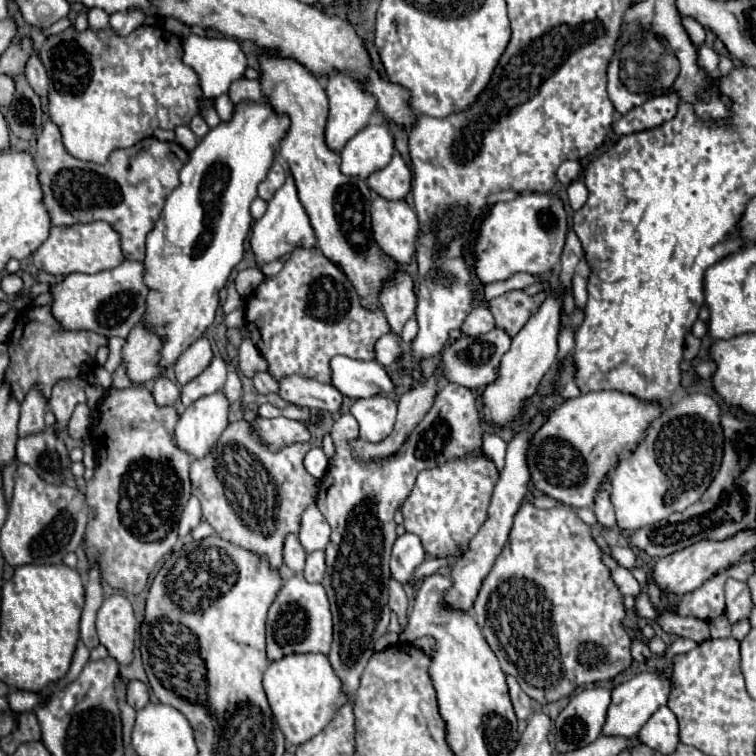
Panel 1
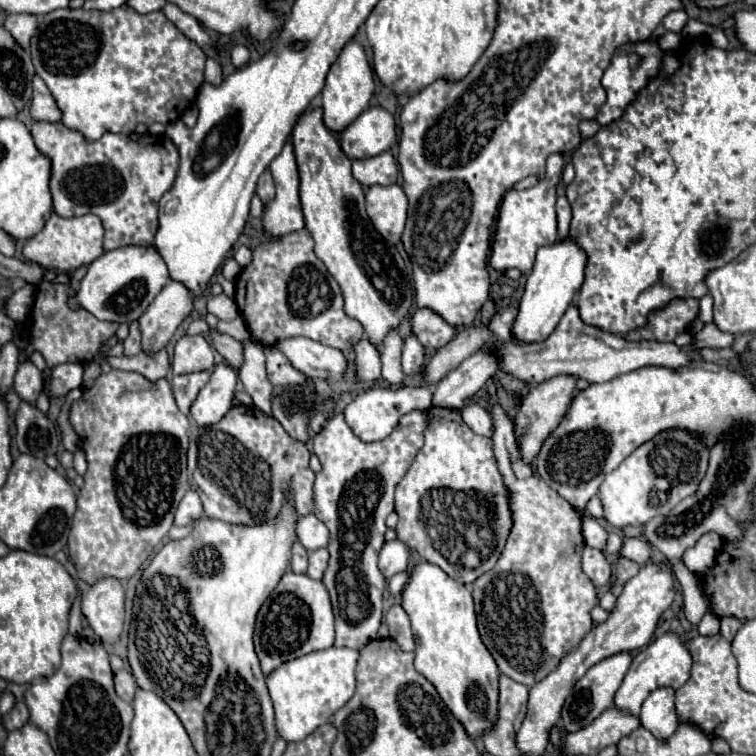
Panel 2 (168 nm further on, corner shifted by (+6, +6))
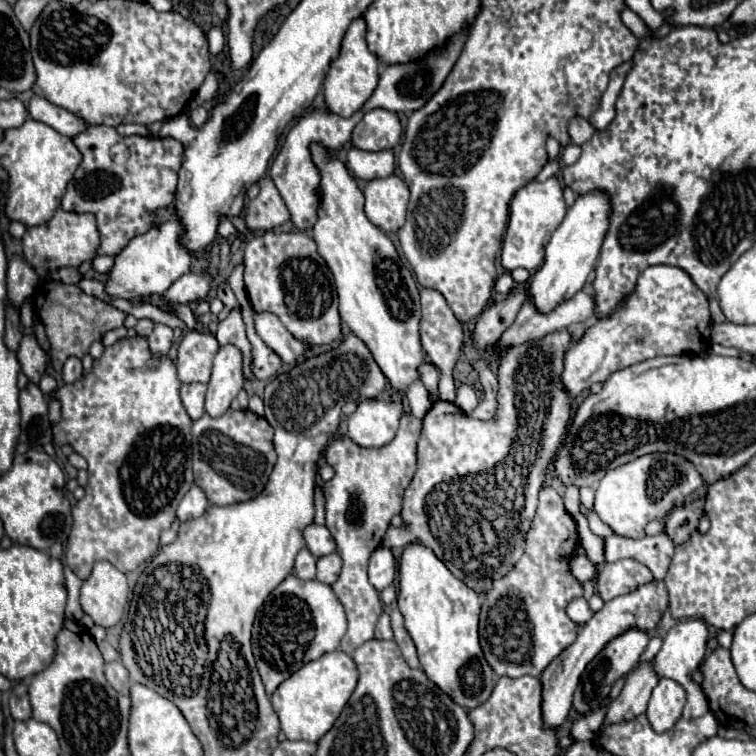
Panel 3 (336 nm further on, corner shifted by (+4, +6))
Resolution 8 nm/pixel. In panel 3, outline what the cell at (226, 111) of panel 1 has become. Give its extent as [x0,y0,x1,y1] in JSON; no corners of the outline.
[206,27,224,57]

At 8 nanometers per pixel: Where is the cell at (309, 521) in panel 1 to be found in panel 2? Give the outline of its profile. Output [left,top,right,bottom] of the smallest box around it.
[296,515,330,551]

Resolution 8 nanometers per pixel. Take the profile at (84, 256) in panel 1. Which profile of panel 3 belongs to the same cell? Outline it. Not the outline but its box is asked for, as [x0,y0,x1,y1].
[22,209,100,271]

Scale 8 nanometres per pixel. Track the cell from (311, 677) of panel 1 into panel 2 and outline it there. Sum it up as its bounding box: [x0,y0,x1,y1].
[268,647,358,741]

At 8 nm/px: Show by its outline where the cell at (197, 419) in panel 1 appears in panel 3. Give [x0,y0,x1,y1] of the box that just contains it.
[204,345,244,417]

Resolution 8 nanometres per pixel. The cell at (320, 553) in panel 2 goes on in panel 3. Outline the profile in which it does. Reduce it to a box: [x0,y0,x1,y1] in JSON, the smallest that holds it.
[316,553,342,585]

